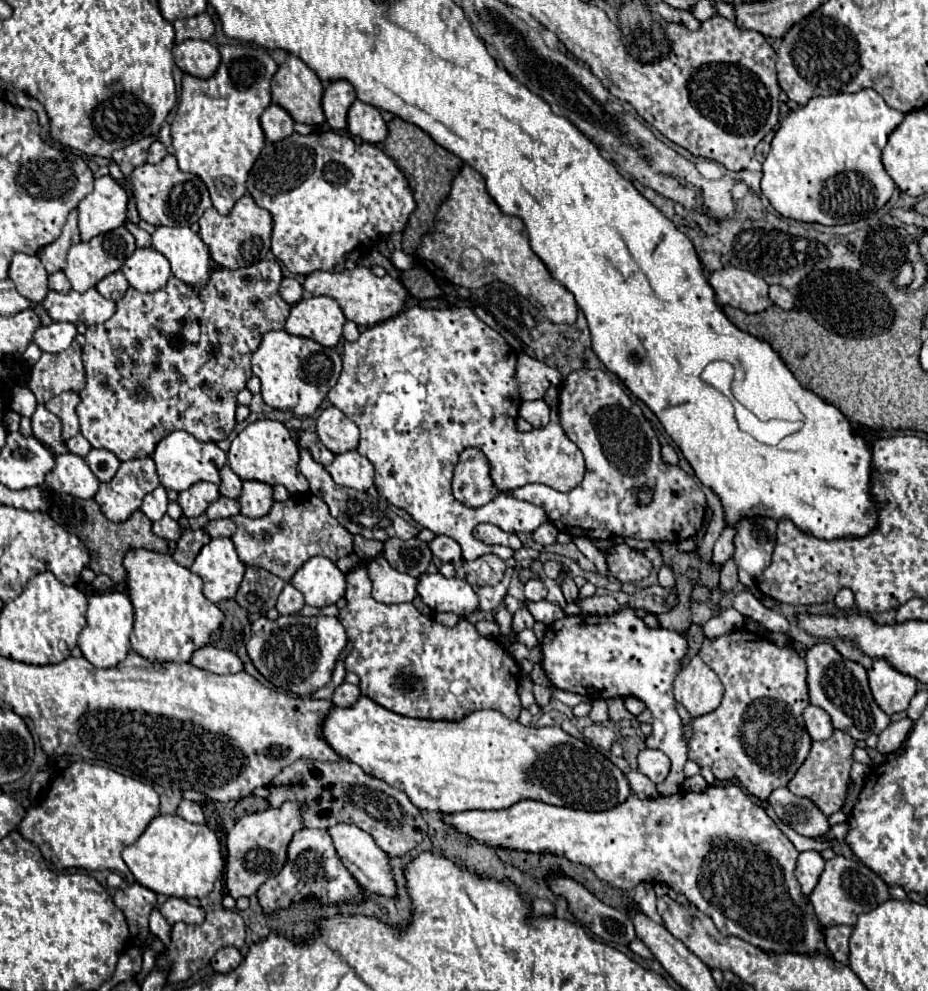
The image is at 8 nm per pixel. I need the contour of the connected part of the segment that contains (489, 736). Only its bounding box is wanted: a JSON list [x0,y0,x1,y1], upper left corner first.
[322,697,630,813]

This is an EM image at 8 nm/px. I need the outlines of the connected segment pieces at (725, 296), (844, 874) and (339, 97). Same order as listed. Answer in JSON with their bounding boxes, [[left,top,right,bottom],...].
[[710,267,770,313],[810,855,890,929],[322,81,356,131]]

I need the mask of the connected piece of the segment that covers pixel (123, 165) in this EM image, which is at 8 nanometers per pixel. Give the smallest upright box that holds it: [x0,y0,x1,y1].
[112,135,156,177]

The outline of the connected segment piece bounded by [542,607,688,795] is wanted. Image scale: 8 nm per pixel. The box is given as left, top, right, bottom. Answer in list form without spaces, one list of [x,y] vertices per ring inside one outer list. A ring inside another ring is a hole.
[[[624,607],[618,613],[608,615],[608,617],[570,615],[570,617],[564,617],[560,621],[554,621],[552,625],[548,625],[544,641],[542,641],[542,669],[546,671],[552,685],[558,689],[564,689],[564,691],[572,691],[572,693],[578,693],[578,695],[584,695],[590,699],[612,699],[612,697],[632,695],[632,697],[638,697],[640,701],[644,701],[646,707],[654,715],[652,735],[646,737],[646,747],[666,753],[672,761],[670,775],[666,777],[664,783],[658,785],[658,793],[674,795],[682,789],[682,783],[686,779],[682,769],[688,759],[688,743],[684,739],[682,719],[674,705],[672,681],[680,673],[680,665],[682,665],[682,659],[686,657],[686,653],[688,653],[688,643],[686,643],[684,635],[662,629],[662,627],[650,629],[648,625],[644,625],[644,621],[640,617],[636,617],[632,607]]]

